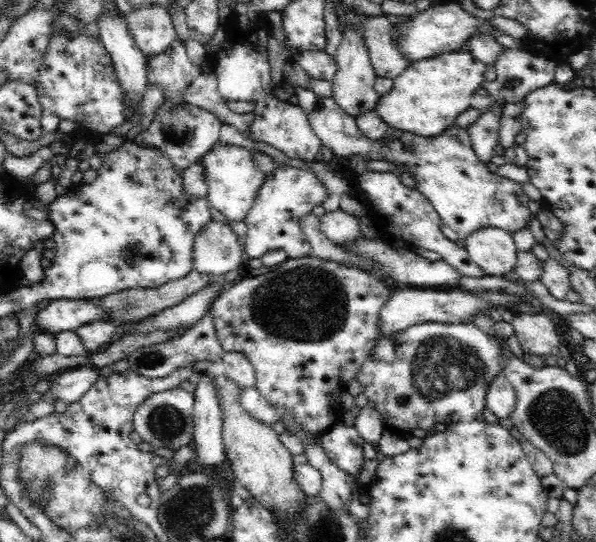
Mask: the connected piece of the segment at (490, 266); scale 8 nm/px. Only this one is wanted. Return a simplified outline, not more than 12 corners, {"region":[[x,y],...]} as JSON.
{"region":[[501,228],[464,239],[469,257],[489,276],[513,270],[514,241]]}

